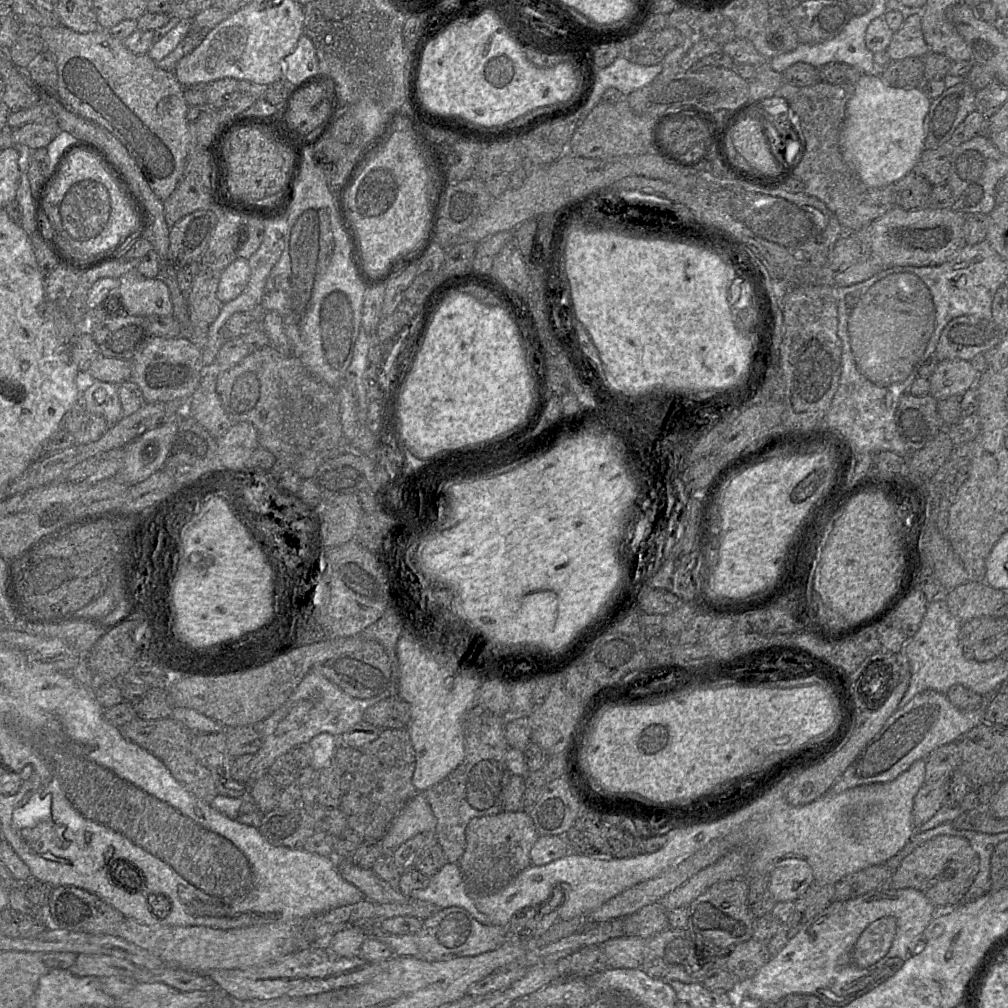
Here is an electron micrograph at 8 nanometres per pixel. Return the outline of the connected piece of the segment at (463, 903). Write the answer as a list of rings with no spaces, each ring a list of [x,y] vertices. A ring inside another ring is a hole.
[[[448,862],[444,865],[438,873],[430,877],[426,888],[412,892],[412,899],[432,903],[438,909],[461,907],[480,923],[490,924],[488,917],[474,904],[458,863]]]

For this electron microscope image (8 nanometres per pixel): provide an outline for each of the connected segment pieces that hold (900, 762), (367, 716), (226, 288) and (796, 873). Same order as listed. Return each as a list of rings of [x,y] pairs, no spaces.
[[[925,690],[897,709],[882,729],[862,749],[827,793],[840,794],[846,790],[874,783],[889,782],[905,772],[917,760],[926,759],[936,748],[956,742],[984,721],[984,706],[964,711],[954,706],[944,693]]]
[[[398,696],[379,701],[365,710],[363,721],[382,729],[404,729],[410,720],[408,704]]]
[[[237,257],[222,272],[217,286],[217,297],[223,304],[235,299],[250,278],[248,259]]]
[[[784,859],[767,875],[768,889],[776,902],[794,902],[813,882],[812,869],[804,859]]]

